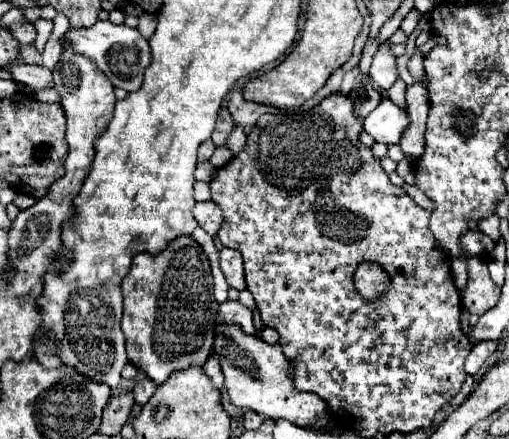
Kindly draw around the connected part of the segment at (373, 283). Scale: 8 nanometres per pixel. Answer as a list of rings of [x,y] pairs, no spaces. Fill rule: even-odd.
[[[360,263],[360,267],[354,273],[354,285],[356,291],[364,299],[380,299],[384,291],[388,291],[388,273],[378,265],[378,263]]]

